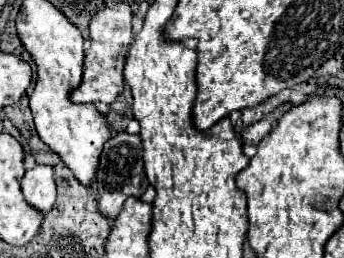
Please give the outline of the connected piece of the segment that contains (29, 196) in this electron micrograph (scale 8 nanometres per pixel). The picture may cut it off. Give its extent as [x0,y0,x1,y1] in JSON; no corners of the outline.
[21,165,55,213]

